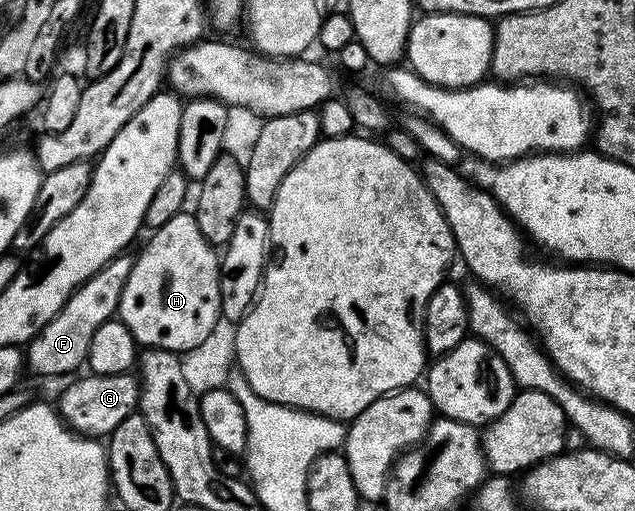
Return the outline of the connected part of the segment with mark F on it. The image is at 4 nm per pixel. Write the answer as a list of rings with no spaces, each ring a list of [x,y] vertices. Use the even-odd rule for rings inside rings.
[[[106,263],[99,272],[79,285],[64,302],[60,312],[25,345],[24,364],[29,371],[31,368],[38,376],[69,377],[79,371],[78,367],[86,364],[92,337],[96,335],[96,330],[100,330],[100,326],[104,326],[104,322],[115,319],[124,282],[128,282],[130,264],[118,263]]]

